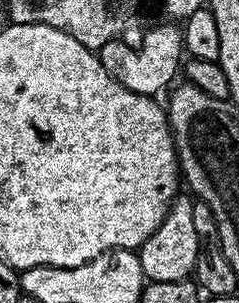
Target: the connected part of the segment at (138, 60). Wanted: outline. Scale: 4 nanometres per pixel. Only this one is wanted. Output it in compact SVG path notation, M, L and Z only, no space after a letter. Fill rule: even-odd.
M159 22L154 27L146 29L142 36L143 41L140 42L139 48L130 48L127 44L121 44L123 42L118 39L113 39L99 49L97 55L108 74L121 86L142 96L155 98L160 95L158 92L163 87L166 89L176 79L175 72L177 76L180 71L179 55L182 57L185 52L183 34L174 23Z

